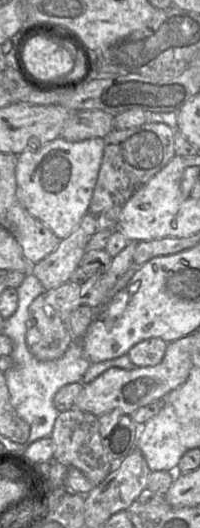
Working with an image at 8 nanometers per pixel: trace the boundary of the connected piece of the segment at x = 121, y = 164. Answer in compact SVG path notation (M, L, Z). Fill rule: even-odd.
M146 123L140 127L126 130L113 129L103 139L104 153L88 213L98 216L116 206L123 206L132 195L163 169L175 156L175 129L163 123Z

